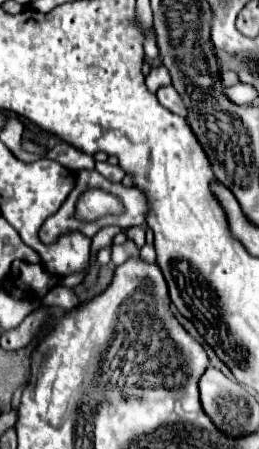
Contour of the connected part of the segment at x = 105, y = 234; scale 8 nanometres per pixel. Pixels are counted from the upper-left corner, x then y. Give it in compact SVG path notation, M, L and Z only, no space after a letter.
M112 225L112 227L102 227L102 229L92 237L92 255L94 255L96 251L100 251L102 247L110 245L110 243L112 243L112 237L114 237L116 233L120 233L120 231L122 231L122 227L116 227L116 225Z

